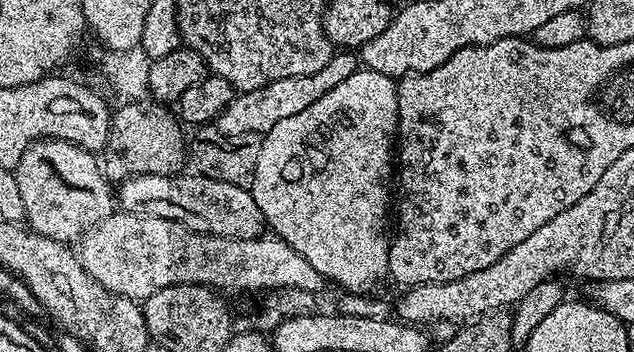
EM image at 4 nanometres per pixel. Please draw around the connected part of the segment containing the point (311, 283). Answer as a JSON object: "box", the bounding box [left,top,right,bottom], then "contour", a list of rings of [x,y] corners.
{"box":[77,209,325,301],"contour":[[[119,209],[97,227],[91,228],[77,243],[77,254],[83,268],[93,277],[118,295],[124,295],[136,301],[148,299],[157,289],[172,287],[178,283],[201,283],[205,287],[223,291],[263,291],[296,287],[299,291],[319,293],[325,286],[325,280],[301,253],[278,237],[260,237],[257,239],[222,239],[216,235],[200,235],[174,223],[172,219],[158,219],[152,215],[134,215]]]}

